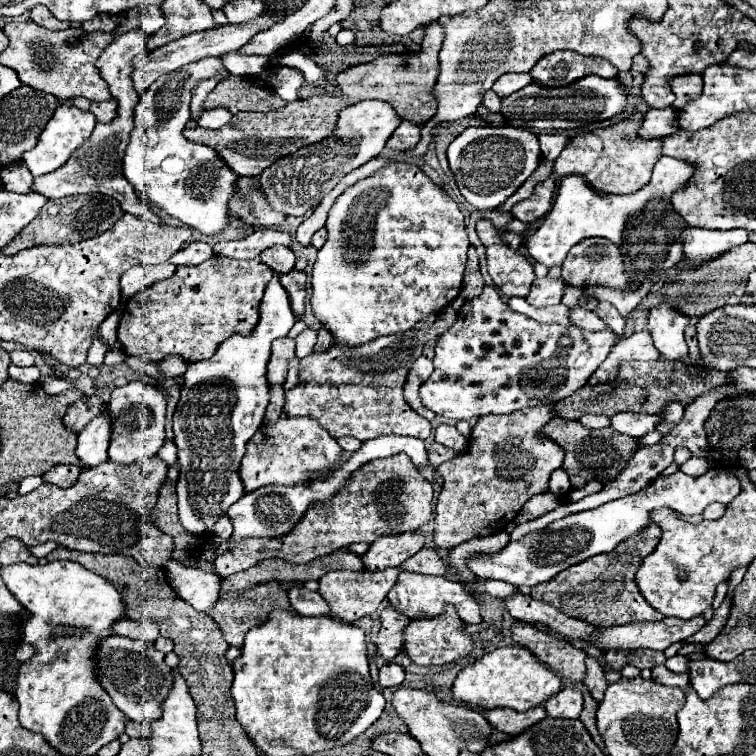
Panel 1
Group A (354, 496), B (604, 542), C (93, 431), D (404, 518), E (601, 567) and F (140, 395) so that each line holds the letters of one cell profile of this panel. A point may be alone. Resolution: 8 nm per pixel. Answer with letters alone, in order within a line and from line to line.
A D
B
C
E
F

